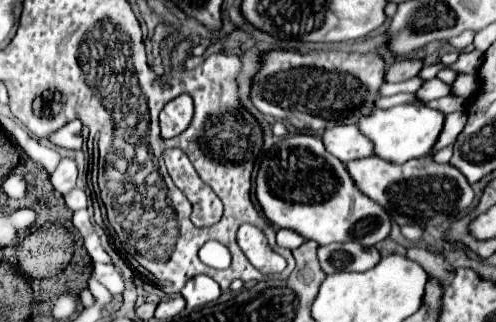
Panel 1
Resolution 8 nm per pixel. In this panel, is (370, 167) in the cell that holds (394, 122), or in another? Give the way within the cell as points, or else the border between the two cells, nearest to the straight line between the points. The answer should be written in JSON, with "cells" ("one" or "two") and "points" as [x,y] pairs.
{"cells":"two","points":[[374,155],[378,156],[380,159],[386,160],[387,162],[392,162],[393,164],[404,164],[407,160],[422,158],[430,155]]}

